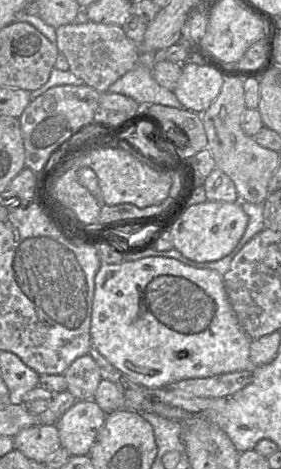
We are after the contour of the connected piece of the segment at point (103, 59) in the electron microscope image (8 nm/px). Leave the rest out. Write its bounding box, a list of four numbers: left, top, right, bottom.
[56,21,140,93]

